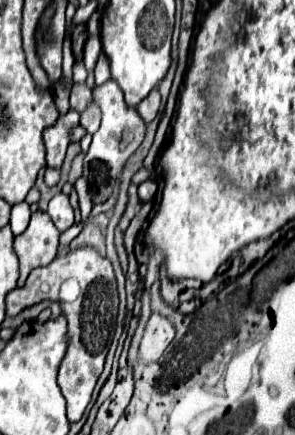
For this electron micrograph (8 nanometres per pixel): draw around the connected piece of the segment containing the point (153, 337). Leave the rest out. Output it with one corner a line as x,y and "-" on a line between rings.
152,314
140,340
138,358
142,364
156,362
174,338
174,326
160,314

